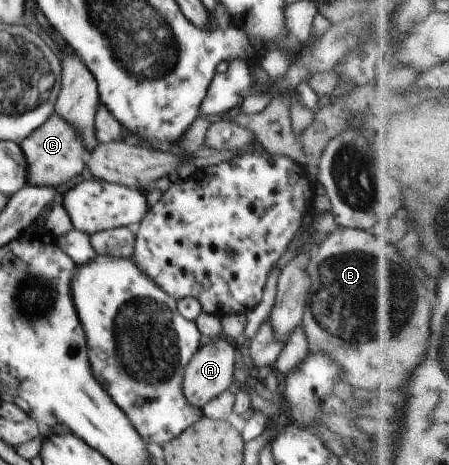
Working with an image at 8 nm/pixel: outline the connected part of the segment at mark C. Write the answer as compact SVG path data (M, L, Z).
M55 113L45 121L45 125L37 127L18 144L27 161L27 185L31 187L53 187L62 191L67 185L86 176L86 149L73 125L69 125Z

